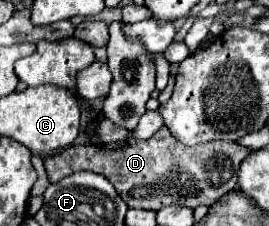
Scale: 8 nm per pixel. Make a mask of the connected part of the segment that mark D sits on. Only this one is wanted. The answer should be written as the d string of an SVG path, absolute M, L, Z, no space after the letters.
M162 126L148 140L126 140L114 144L74 144L58 154L46 156L44 166L50 174L50 182L76 170L92 170L104 174L128 208L160 210L162 206L212 206L224 194L230 194L238 184L238 170L244 158L250 156L250 148L238 142L204 142L198 146L186 146L178 142L166 126Z

